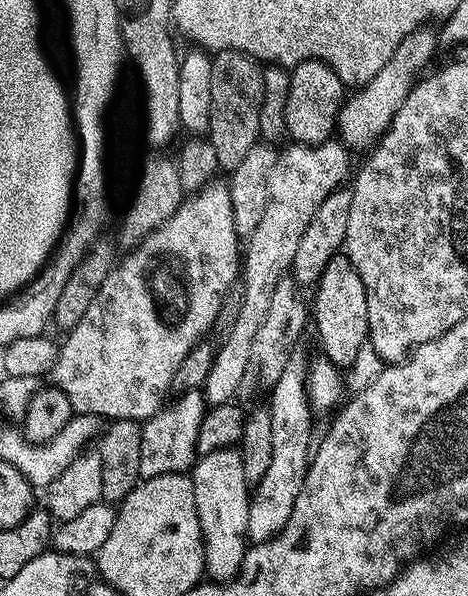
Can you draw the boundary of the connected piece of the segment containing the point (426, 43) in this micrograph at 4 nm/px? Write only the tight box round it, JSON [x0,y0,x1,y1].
[336,24,440,152]

